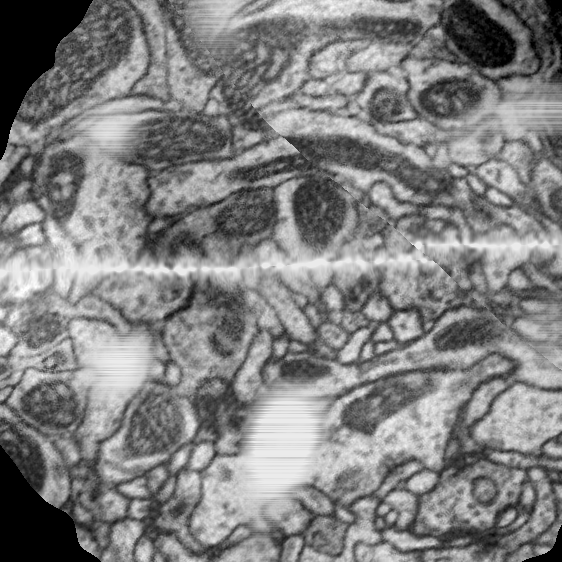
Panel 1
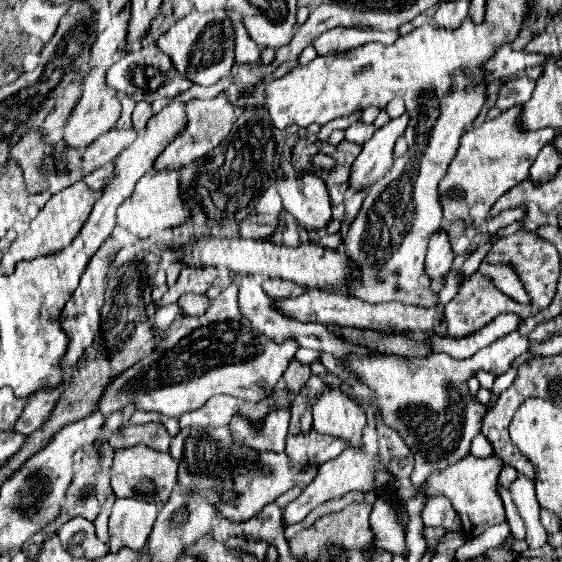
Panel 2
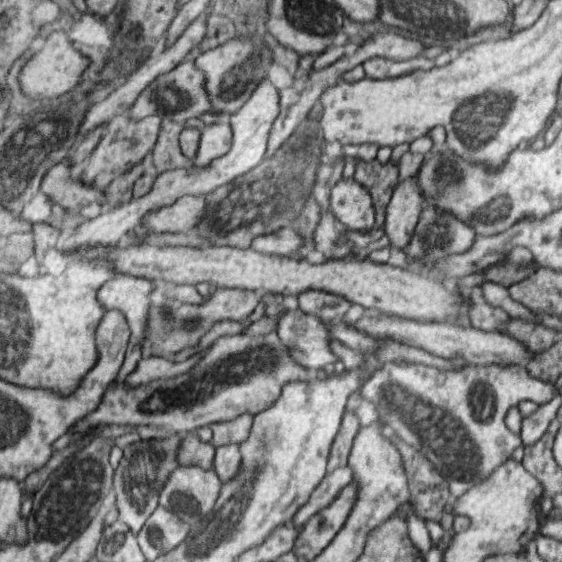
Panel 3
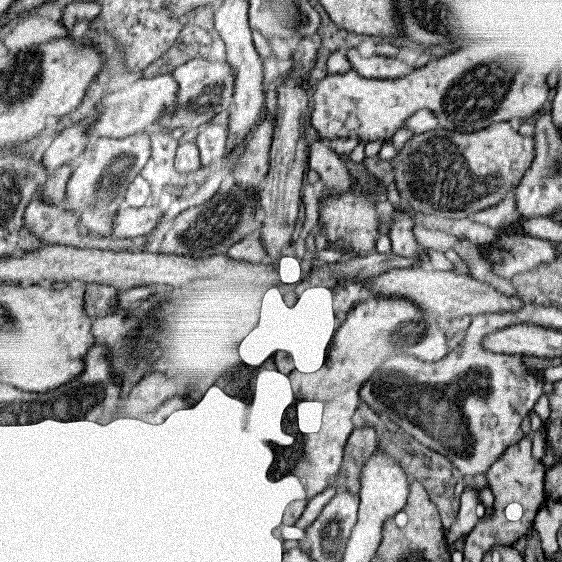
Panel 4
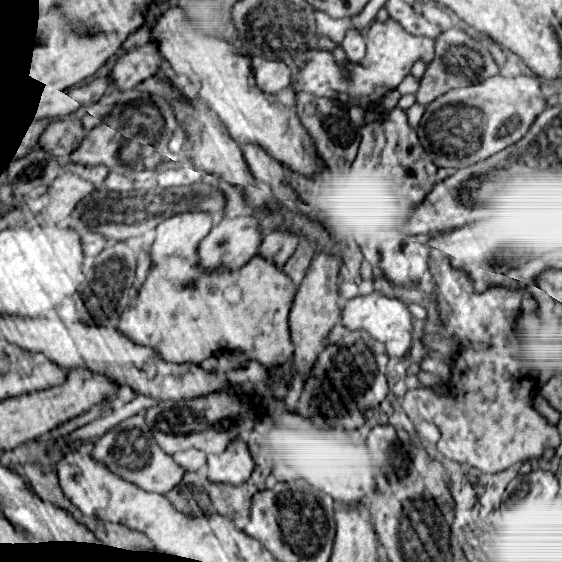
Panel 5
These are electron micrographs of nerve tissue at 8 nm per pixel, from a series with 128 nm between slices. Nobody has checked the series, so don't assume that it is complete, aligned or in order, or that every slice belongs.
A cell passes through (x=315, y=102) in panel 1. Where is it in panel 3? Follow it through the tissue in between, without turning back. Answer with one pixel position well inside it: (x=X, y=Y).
(x=120, y=191)

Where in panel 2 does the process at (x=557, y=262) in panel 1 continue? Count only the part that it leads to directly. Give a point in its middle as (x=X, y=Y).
(x=450, y=15)

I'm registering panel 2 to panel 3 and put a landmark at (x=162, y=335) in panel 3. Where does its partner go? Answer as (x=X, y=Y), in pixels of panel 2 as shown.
(x=122, y=322)

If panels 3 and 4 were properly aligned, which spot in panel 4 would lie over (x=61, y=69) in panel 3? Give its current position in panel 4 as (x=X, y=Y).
(x=50, y=82)

